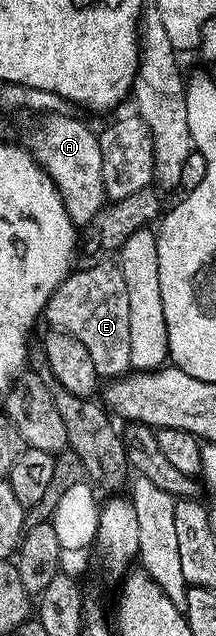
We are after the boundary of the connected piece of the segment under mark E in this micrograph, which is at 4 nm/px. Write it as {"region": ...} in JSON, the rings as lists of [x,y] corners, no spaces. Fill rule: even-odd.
{"region":[[[118,265],[87,266],[84,270],[78,270],[68,274],[66,280],[51,293],[45,311],[45,322],[47,318],[51,328],[72,334],[77,340],[81,340],[93,359],[93,368],[99,373],[100,379],[114,380],[132,369],[129,356],[129,288],[125,288],[125,276]]]}

